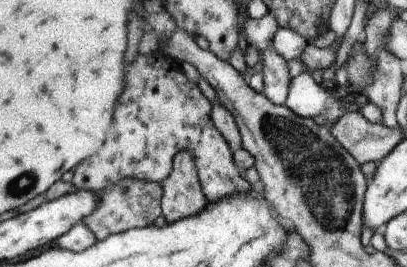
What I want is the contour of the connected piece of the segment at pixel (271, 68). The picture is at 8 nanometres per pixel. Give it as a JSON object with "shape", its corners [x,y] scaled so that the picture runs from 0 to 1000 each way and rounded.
{"shape":[[[671,176],[646,199],[651,213],[651,356],[676,378],[681,393],[705,393],[710,348],[715,348],[715,281],[705,221],[690,213]]]}

